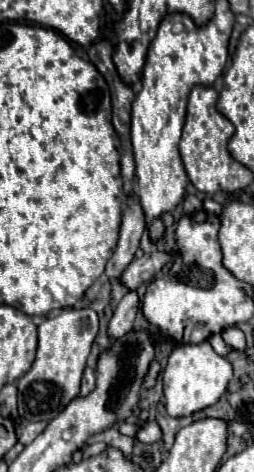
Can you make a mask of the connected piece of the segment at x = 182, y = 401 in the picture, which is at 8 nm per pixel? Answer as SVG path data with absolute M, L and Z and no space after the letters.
M209 341L197 345L177 345L163 369L163 391L165 391L165 409L171 417L187 417L195 411L201 411L209 405L215 405L225 393L233 377L231 363L217 355Z

